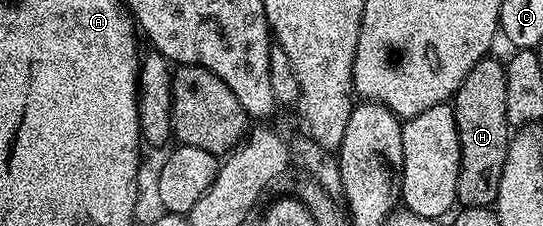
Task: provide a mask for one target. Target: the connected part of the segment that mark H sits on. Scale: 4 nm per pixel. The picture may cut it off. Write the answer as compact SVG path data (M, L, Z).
M483 58L473 64L452 97L456 130L460 138L460 170L456 178L457 203L462 208L489 208L497 201L500 174L510 145L512 129L506 120L506 65Z

